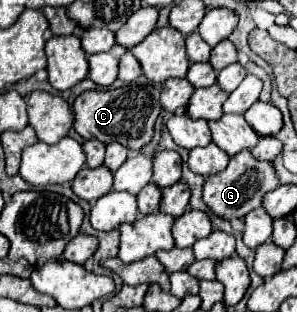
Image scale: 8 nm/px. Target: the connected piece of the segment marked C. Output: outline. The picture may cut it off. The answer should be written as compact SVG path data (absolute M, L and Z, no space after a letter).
M131 82L117 90L89 90L83 92L75 104L75 130L85 140L95 138L103 144L119 142L129 150L141 150L153 138L153 126L161 112L159 90L151 84Z

